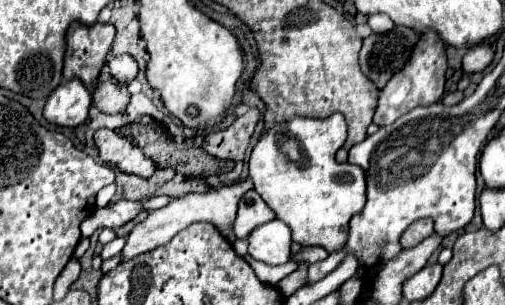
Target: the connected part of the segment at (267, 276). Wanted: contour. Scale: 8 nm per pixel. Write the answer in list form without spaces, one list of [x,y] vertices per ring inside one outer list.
[[[249,254],[244,259],[254,269],[261,282],[272,286],[276,286],[280,280],[296,270],[296,266],[289,266],[289,262],[279,266],[269,266],[254,260]]]

